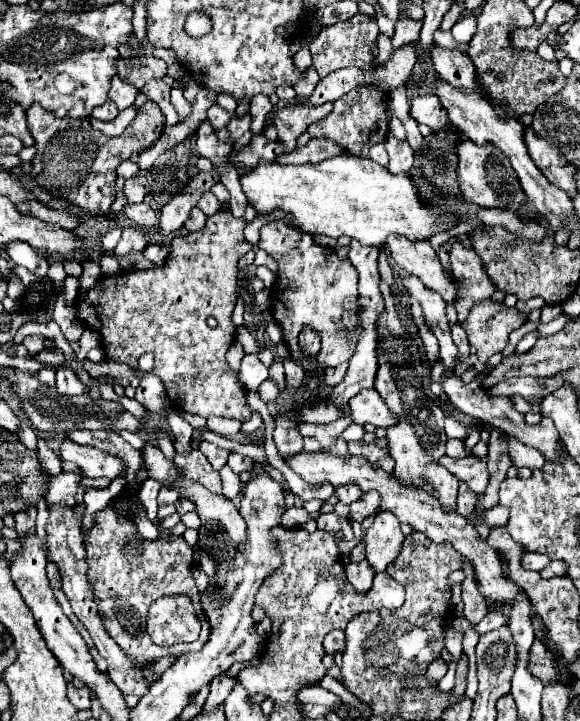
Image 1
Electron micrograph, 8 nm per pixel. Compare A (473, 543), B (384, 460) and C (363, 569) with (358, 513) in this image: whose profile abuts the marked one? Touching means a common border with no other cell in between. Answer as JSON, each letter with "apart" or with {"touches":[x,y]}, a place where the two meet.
{"A":{"touches":[379,494]},"B":"apart","C":"apart"}

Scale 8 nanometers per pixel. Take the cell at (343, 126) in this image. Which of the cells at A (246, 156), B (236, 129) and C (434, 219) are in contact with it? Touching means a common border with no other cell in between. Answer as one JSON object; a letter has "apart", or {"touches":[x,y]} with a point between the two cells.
{"A":"apart","B":"apart","C":{"touches":[355,155]}}

